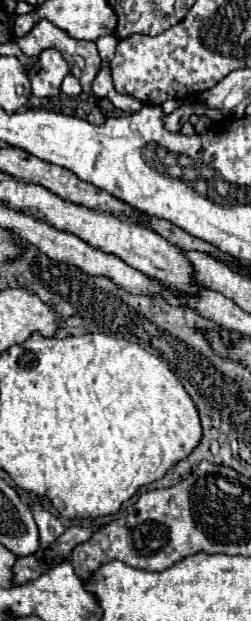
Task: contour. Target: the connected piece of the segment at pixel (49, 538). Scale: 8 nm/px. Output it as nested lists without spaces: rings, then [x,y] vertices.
[[[35,504],[33,506],[33,516],[35,516],[35,522],[39,526],[39,538],[41,538],[41,548],[49,548],[63,532],[65,532],[65,526],[51,514],[47,512],[43,506]]]

